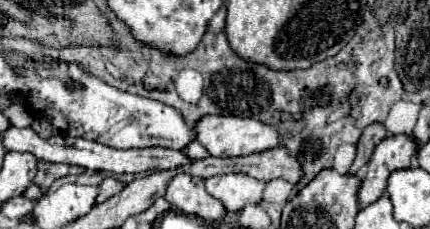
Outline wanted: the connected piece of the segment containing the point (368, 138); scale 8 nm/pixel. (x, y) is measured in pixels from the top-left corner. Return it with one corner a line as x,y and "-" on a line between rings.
371,123
369,127
365,127
365,131
363,131
359,143
357,143
357,157
355,157
349,173
359,173
359,169
371,159
375,145
381,139
385,139
385,135
387,135
387,131
385,131
383,123

